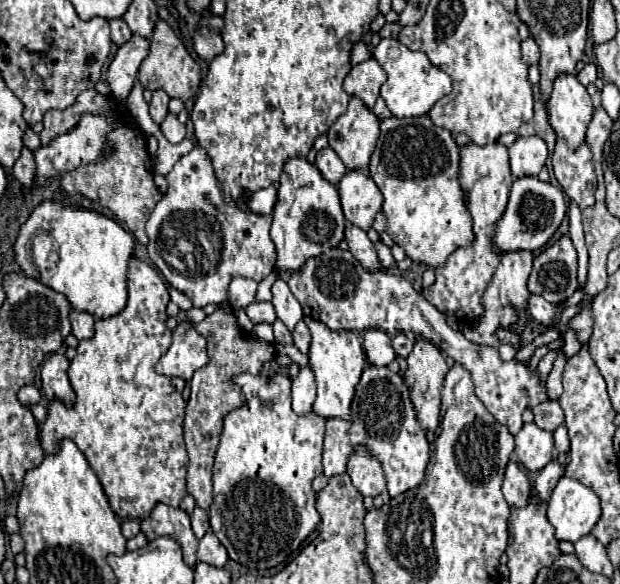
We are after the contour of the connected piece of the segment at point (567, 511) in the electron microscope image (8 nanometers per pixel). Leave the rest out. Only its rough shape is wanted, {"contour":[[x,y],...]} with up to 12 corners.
{"contour":[[561,477],[547,505],[559,541],[575,543],[597,523],[599,497]]}

